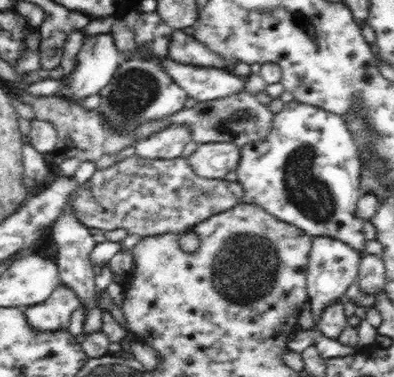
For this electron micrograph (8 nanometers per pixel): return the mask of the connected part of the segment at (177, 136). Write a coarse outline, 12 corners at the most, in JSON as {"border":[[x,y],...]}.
{"border":[[173,124],[134,144],[150,160],[182,157],[188,125]]}

